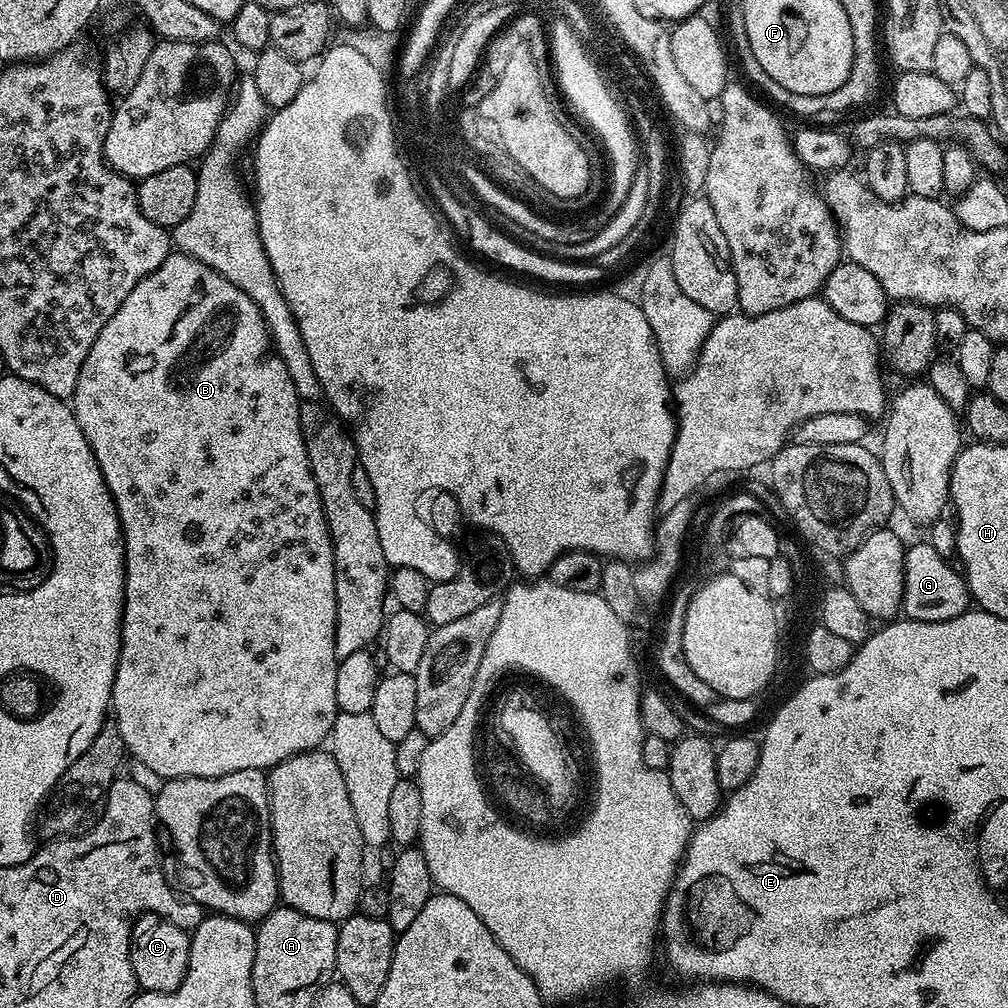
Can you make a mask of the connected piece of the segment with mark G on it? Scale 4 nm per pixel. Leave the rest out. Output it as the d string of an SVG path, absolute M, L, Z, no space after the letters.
M910 544L904 554L904 603L907 619L944 623L958 617L970 606L968 584L963 575L948 567L941 554L930 544Z

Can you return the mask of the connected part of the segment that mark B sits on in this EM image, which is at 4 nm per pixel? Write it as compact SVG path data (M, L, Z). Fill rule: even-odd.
M173 251L171 256L158 266L158 270L151 272L146 278L142 278L126 294L122 306L114 310L114 314L102 326L102 334L94 338L94 346L90 346L90 354L86 354L86 362L82 362L82 370L78 374L78 386L76 393L70 397L70 407L76 416L78 426L82 434L86 434L86 442L90 442L90 450L94 450L94 458L102 470L102 478L110 490L110 494L116 503L120 529L124 535L124 617L120 623L120 653L118 654L118 666L116 677L112 687L111 715L114 717L116 728L122 734L122 742L125 749L144 768L149 768L154 775L164 780L177 780L183 776L197 776L198 778L215 778L234 774L238 770L270 770L274 765L280 764L286 758L296 756L299 752L311 752L319 749L320 744L329 739L332 727L338 715L336 699L334 698L334 682L336 681L336 579L334 578L334 550L332 539L328 533L328 523L322 510L322 498L318 494L318 486L314 482L314 474L310 470L310 458L306 454L306 446L300 429L300 406L301 398L294 390L294 382L290 378L290 370L282 362L282 358L272 347L272 339L268 336L268 327L258 310L258 306L234 282L222 278L210 266L206 266L193 256L187 256L185 252Z

